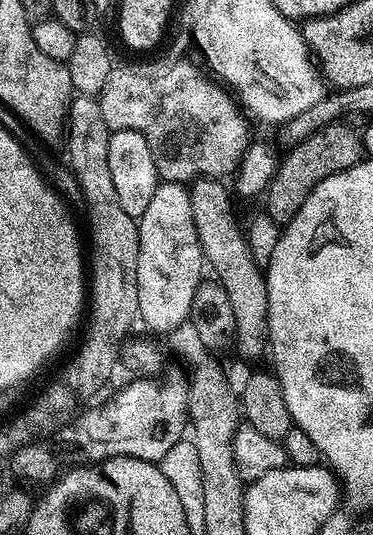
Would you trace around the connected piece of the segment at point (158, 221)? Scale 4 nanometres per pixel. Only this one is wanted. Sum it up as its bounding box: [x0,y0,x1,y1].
[137,182,205,334]

